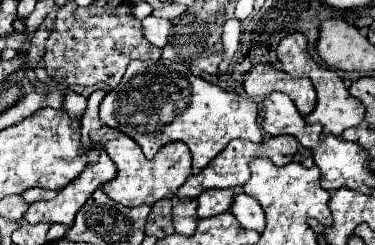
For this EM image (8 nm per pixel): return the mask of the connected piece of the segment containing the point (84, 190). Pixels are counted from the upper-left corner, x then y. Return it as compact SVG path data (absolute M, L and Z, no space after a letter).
M103 151L95 165L85 167L85 171L77 179L73 179L73 183L65 185L53 199L31 203L23 219L33 225L41 221L73 225L77 211L85 205L85 201L93 195L93 191L113 181L115 175L117 175L115 163Z

